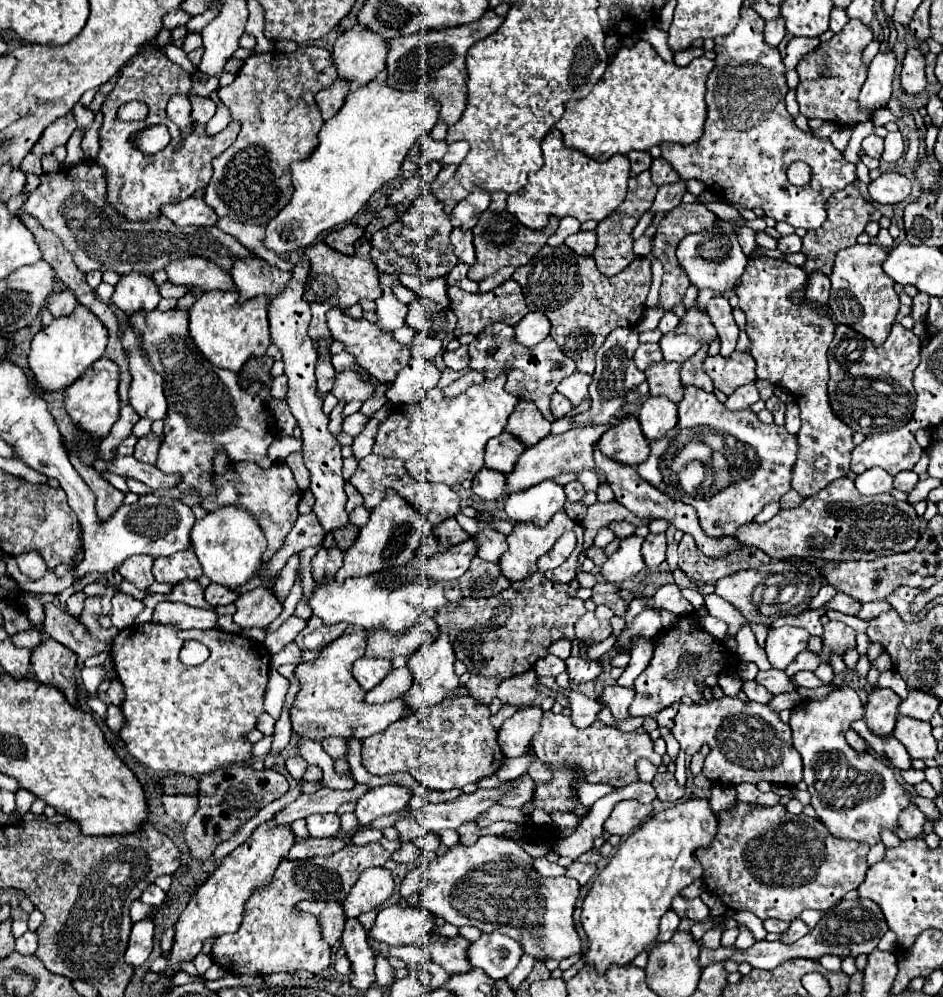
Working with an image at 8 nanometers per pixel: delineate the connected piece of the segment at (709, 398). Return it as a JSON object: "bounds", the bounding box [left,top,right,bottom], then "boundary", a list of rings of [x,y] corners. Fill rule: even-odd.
{"bounds":[638,386,798,538],"boundary":[[[686,386],[686,388],[684,388],[684,398],[682,398],[682,402],[678,404],[678,410],[680,410],[680,416],[684,416],[684,418],[682,418],[682,428],[708,426],[708,428],[718,430],[718,432],[722,432],[722,434],[730,434],[730,436],[734,436],[736,440],[740,440],[740,442],[744,442],[744,444],[754,446],[754,448],[756,448],[756,454],[758,454],[758,458],[760,458],[760,464],[758,464],[758,468],[756,468],[756,476],[754,476],[754,478],[744,478],[744,480],[732,482],[732,484],[728,484],[726,488],[722,488],[720,492],[716,492],[716,494],[706,494],[706,496],[686,494],[684,490],[680,490],[680,488],[676,488],[676,486],[668,484],[668,482],[664,480],[664,476],[662,476],[662,468],[660,468],[660,464],[658,464],[658,460],[662,460],[662,456],[658,456],[658,454],[662,454],[662,452],[665,453],[668,450],[668,448],[664,450],[664,446],[666,445],[662,445],[662,439],[658,441],[651,441],[652,450],[650,450],[650,458],[638,466],[638,472],[640,472],[640,476],[642,476],[644,480],[648,480],[654,488],[660,488],[660,492],[664,492],[664,494],[672,496],[674,500],[682,500],[684,504],[694,506],[694,508],[696,508],[696,512],[698,512],[698,516],[700,516],[700,526],[702,526],[702,530],[704,530],[708,536],[712,536],[712,538],[720,538],[720,536],[734,536],[734,534],[736,534],[736,530],[738,530],[742,524],[752,522],[752,520],[754,520],[754,516],[756,516],[756,514],[758,514],[758,512],[760,512],[766,504],[770,504],[770,502],[778,502],[778,500],[780,500],[780,496],[782,496],[782,494],[786,494],[786,492],[790,490],[790,470],[792,470],[792,464],[794,464],[794,460],[796,460],[796,450],[798,450],[796,436],[788,434],[784,426],[776,426],[776,424],[762,424],[762,422],[756,418],[756,414],[754,414],[752,410],[730,412],[730,410],[726,410],[726,408],[724,408],[724,404],[720,404],[720,402],[718,402],[718,398],[716,398],[712,392],[704,392],[702,388],[694,388],[694,386]]]}

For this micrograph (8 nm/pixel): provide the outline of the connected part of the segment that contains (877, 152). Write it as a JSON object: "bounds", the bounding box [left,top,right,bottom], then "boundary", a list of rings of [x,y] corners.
{"bounds":[862,134,884,158],"boundary":[[[870,134],[868,138],[864,138],[862,142],[862,150],[872,156],[872,158],[880,158],[882,152],[884,152],[884,138],[876,136],[876,134]]]}

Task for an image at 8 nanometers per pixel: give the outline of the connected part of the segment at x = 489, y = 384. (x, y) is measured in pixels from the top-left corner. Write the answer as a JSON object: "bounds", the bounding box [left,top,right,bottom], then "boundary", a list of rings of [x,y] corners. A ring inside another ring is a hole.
{"bounds":[372,374,518,486],"boundary":[[[500,374],[494,380],[486,380],[482,384],[470,386],[456,398],[444,398],[442,402],[430,402],[428,398],[416,402],[416,404],[404,404],[404,410],[392,410],[388,420],[378,426],[376,444],[372,448],[374,454],[386,456],[386,458],[398,458],[404,462],[404,468],[422,482],[442,482],[448,486],[462,484],[464,480],[472,480],[476,472],[484,466],[484,446],[490,438],[500,436],[508,416],[514,412],[518,398],[510,396],[504,390],[506,374]]]}

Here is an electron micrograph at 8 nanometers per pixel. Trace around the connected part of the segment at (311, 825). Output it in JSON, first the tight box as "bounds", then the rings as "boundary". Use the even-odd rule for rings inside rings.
{"bounds":[306,814,340,838],"boundary":[[[312,814],[306,818],[306,826],[310,836],[330,838],[340,830],[340,818],[336,814]]]}

